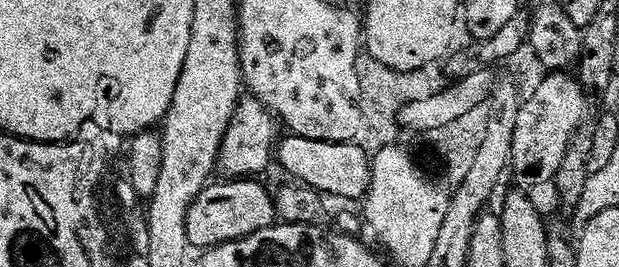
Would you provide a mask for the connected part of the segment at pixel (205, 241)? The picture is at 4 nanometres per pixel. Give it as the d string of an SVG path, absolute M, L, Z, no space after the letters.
M232 178L227 182L220 182L224 184L216 183L217 182L209 183L208 187L202 190L202 194L198 194L198 198L194 198L194 202L188 211L188 217L186 218L186 234L188 235L189 245L191 245L193 249L200 248L199 250L211 250L214 248L221 248L224 244L229 244L235 240L241 240L250 234L258 234L258 230L266 230L267 228L271 228L273 224L277 223L278 217L276 214L276 202L273 193L271 191L267 192L267 190L264 189L262 185L256 184L260 182L257 182L252 178Z

